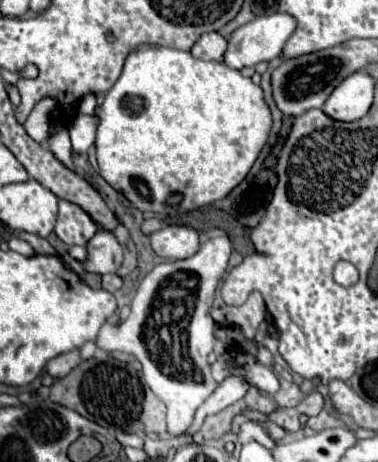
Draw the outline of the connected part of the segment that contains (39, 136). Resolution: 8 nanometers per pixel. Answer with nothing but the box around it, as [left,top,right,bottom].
[23,99,55,145]

